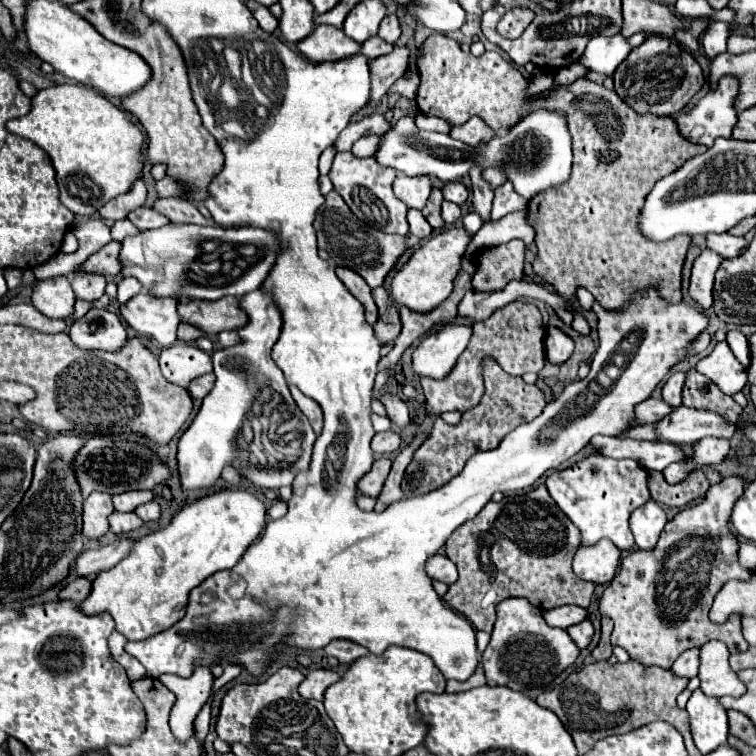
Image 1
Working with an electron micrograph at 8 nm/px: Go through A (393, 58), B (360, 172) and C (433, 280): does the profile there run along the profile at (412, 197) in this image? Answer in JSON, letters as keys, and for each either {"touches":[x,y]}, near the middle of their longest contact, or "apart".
{"A":"apart","B":{"touches":[396,195]},"C":"apart"}

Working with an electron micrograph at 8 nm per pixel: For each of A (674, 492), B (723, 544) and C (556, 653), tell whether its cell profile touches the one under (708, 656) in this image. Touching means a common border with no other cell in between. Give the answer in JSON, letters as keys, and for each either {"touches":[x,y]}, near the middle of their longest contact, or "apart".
{"A":"apart","B":{"touches":[719,641]},"C":"apart"}

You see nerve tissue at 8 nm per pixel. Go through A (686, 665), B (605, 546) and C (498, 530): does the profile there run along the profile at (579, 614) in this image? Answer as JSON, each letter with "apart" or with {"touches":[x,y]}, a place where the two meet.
{"A":"apart","B":"apart","C":{"touches":[566,604]}}

